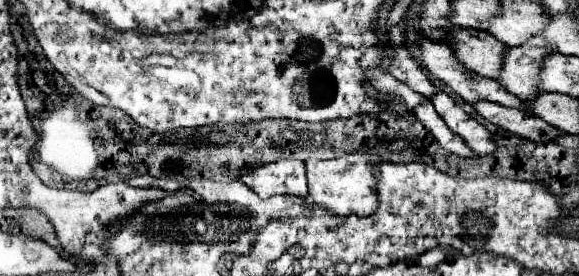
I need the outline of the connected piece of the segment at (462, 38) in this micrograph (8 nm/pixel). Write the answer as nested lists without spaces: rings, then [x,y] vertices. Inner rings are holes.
[[[457,26],[451,34],[457,40],[453,48],[457,60],[471,72],[497,80],[497,68],[501,68],[501,52],[505,52],[505,44],[497,42],[489,32],[463,30]]]

